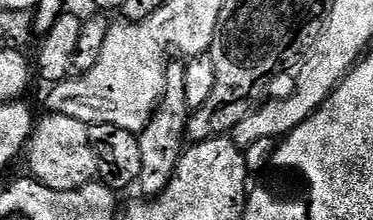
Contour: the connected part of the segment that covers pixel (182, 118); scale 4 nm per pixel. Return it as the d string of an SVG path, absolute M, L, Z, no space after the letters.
M174 59L166 67L166 93L158 102L158 107L150 117L144 131L138 134L140 143L140 175L136 182L141 196L153 199L161 195L174 178L176 167L188 145L186 125L190 121L192 110L184 99L184 75L186 66L181 60Z

